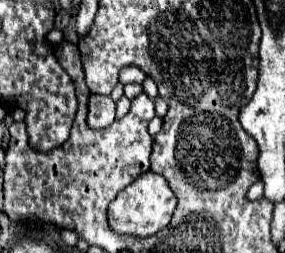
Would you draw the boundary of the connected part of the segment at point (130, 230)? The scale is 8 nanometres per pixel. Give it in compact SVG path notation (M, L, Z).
M149 170L149 172L141 174L137 180L133 180L127 188L123 188L117 194L117 198L109 204L109 226L117 234L153 236L153 234L163 230L171 222L175 204L177 204L177 198L171 192L167 180Z

